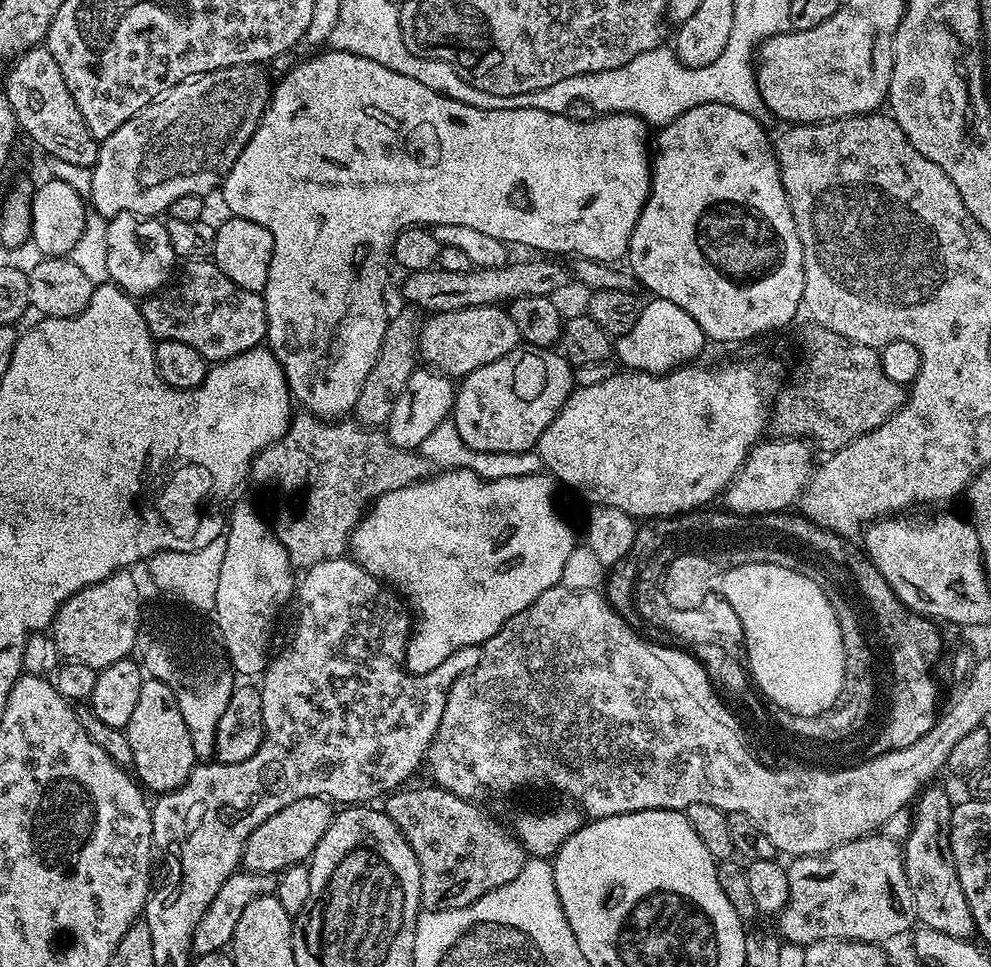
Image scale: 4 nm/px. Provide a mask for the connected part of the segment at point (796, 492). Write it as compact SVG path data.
M800 438L776 439L780 440L765 439L748 453L748 459L722 493L723 507L727 511L738 516L760 516L780 505L799 501L814 471L813 445Z

